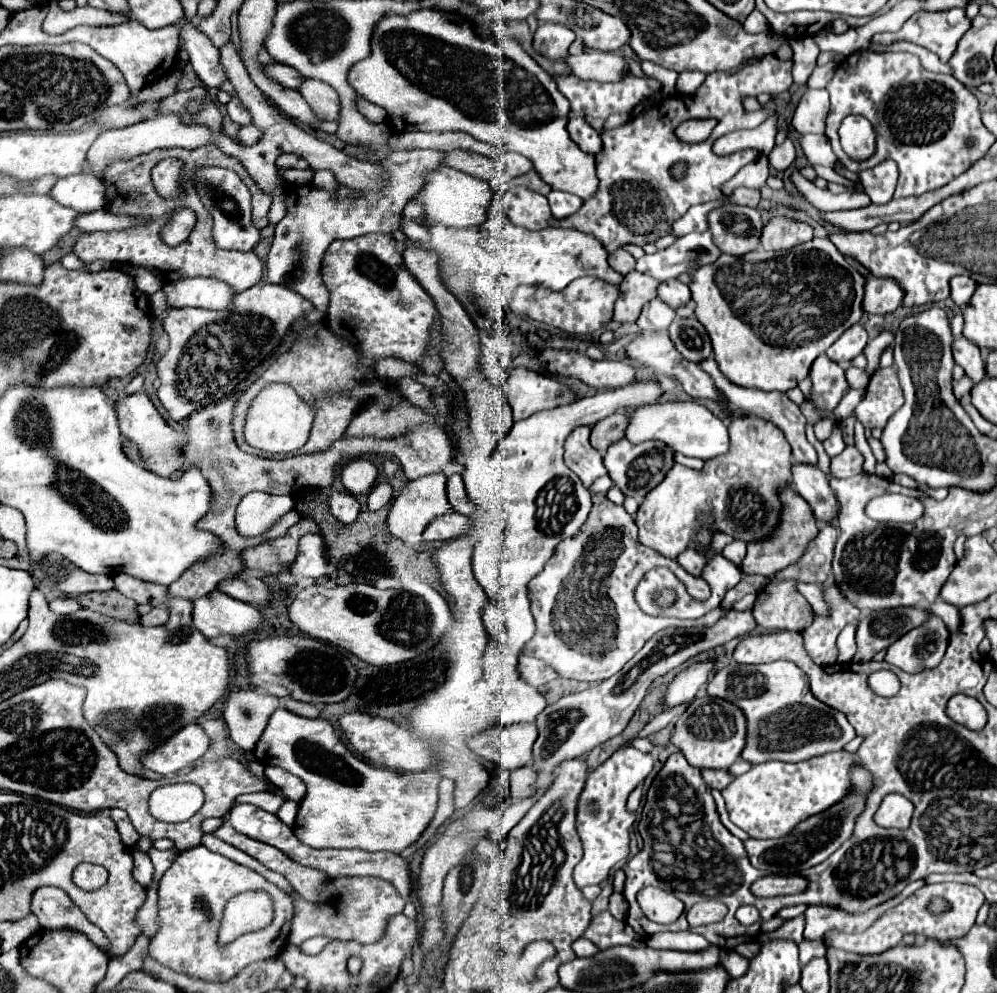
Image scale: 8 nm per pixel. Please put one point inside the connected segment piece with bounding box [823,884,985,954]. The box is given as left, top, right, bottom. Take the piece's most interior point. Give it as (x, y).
(911, 916)

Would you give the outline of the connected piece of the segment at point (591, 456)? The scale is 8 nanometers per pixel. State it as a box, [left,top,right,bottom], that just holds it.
[565,426,607,486]

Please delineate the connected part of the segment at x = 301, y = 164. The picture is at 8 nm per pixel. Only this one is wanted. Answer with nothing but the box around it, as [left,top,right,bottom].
[275,154,307,168]

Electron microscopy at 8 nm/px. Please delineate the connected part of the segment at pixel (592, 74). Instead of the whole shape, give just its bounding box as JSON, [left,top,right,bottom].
[567,52,631,82]

